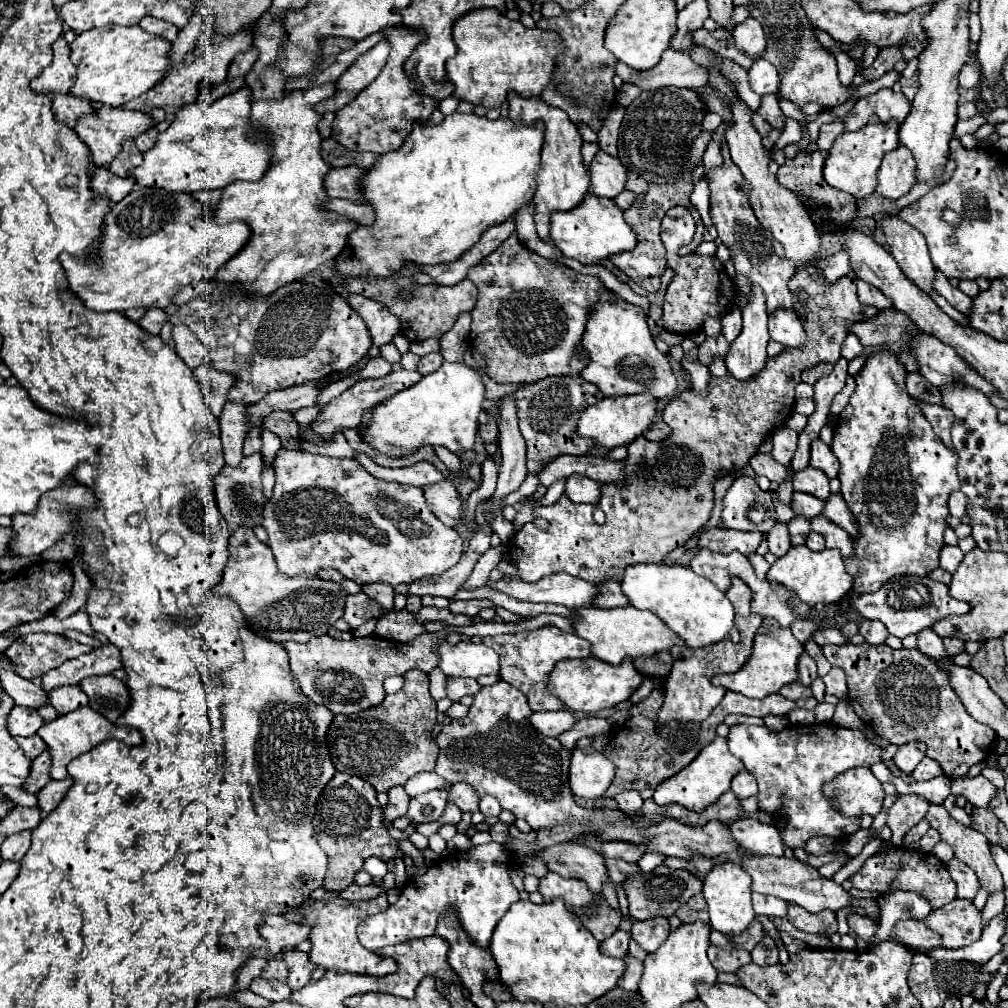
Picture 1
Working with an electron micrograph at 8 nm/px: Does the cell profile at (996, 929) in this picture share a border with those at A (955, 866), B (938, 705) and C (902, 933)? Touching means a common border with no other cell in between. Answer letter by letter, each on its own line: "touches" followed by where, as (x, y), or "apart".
A: apart
B: apart
C: touches (934, 949)

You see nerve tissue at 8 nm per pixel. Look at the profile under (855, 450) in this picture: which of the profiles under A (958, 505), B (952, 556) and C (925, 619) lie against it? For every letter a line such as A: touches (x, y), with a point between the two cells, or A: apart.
A: touches (948, 499)
B: touches (939, 556)
C: touches (889, 580)

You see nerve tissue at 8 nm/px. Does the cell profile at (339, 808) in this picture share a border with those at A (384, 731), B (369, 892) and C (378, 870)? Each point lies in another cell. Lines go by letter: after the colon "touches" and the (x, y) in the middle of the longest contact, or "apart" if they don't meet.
A: touches (359, 777)
B: touches (346, 887)
C: touches (372, 856)

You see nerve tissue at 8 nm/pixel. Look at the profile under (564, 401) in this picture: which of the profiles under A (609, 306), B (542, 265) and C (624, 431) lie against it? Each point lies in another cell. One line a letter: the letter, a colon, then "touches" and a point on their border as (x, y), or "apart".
A: touches (592, 383)
B: touches (553, 375)
C: touches (578, 418)

